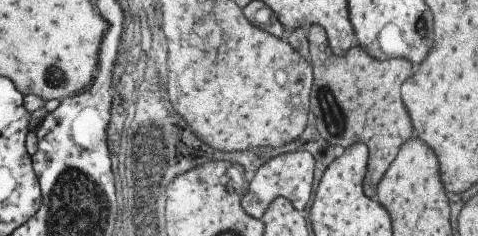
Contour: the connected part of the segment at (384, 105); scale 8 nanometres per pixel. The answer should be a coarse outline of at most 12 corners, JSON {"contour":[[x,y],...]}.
{"contour":[[306,29],[308,106],[334,146],[364,142],[363,192],[376,187],[412,128],[400,84],[359,45],[334,56]]}

